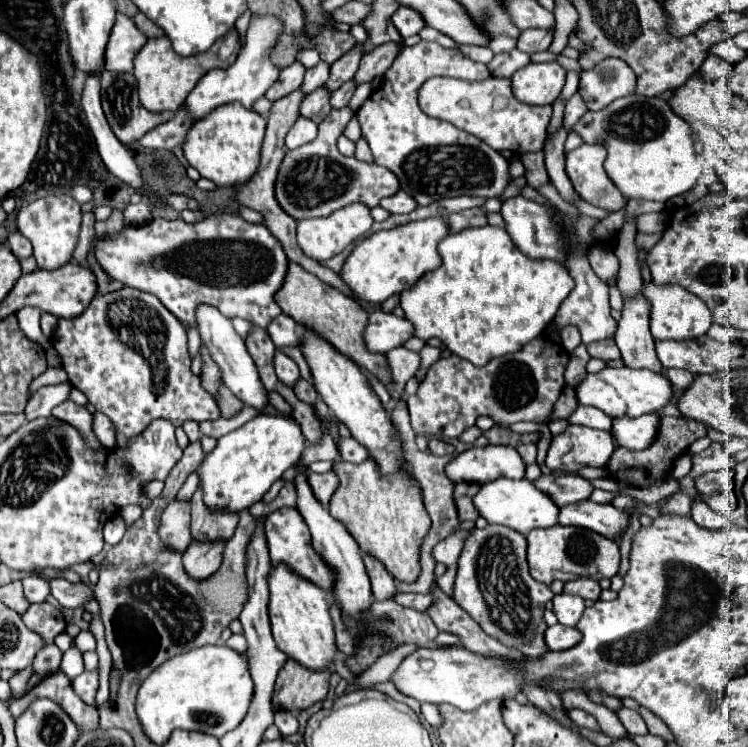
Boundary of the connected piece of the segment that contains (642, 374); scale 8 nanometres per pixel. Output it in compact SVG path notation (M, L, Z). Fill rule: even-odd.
M602 368L596 374L588 374L576 386L576 400L582 406L600 408L610 418L638 418L642 414L654 414L670 400L672 388L664 374L656 374L650 370L632 370L632 368Z

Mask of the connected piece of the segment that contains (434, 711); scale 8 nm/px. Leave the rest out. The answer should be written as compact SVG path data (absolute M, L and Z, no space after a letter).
M422 704L422 716L428 720L428 724L432 724L432 726L438 726L442 720L440 720L440 716L438 716L438 708L434 706L434 704Z

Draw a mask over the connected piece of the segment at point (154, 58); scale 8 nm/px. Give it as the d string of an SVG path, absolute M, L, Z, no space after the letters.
M236 28L218 40L210 50L190 56L190 58L182 58L172 50L170 38L168 36L160 36L160 38L150 38L144 48L138 52L136 60L134 60L134 76L138 80L138 92L140 92L140 102L146 110L150 112L164 112L164 110L172 110L176 112L178 108L182 108L186 96L190 94L190 90L196 86L196 82L210 70L214 68L228 68L237 58L240 50L239 35Z

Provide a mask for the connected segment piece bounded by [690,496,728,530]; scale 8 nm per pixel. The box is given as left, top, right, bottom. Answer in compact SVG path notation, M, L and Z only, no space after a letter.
M700 496L692 498L692 520L702 526L702 528L710 528L710 530L722 530L728 524L728 518L722 514L716 514L714 510L710 510Z

